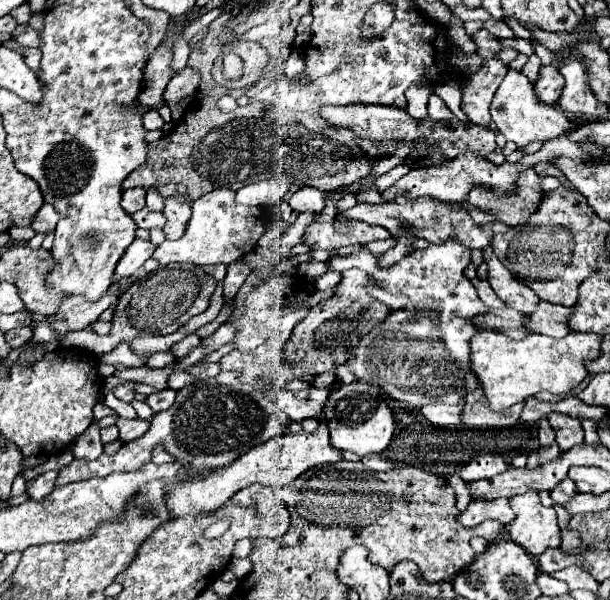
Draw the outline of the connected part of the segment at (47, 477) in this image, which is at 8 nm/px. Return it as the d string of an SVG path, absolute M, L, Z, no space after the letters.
M48 470L48 472L42 472L40 476L36 476L34 480L30 480L26 484L26 494L34 500L42 500L48 492L54 490L54 480L56 480L58 472L56 470Z

